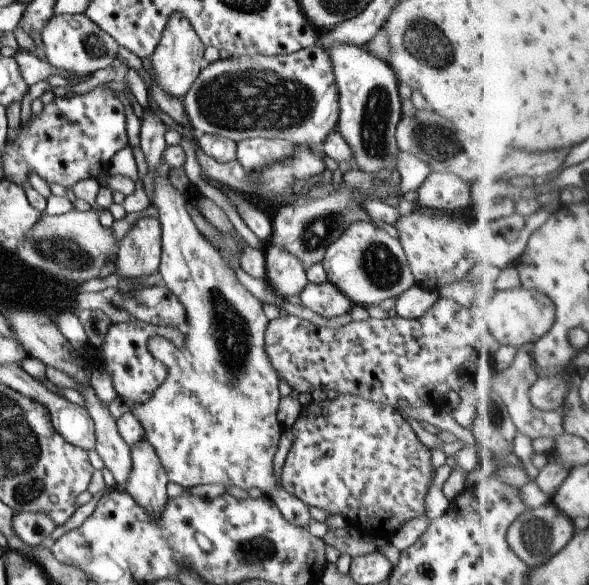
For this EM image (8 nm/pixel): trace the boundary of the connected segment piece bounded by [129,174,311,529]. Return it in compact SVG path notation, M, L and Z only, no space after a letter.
M168 175L154 176L152 203L158 208L162 230L159 272L163 284L178 297L186 310L188 334L184 337L186 344L182 348L176 348L173 342L164 337L148 340L148 352L168 366L168 376L165 376L164 382L148 402L129 405L129 412L134 413L142 423L145 436L158 454L168 481L180 484L185 490L200 484L236 486L242 490L258 488L275 502L286 522L308 529L311 520L308 507L300 498L279 485L272 472L274 454L282 436L282 426L278 420L281 396L278 392L278 375L264 350L269 320L264 314L263 303L240 284L233 269L200 234L188 214L188 200L188 197L172 186Z

